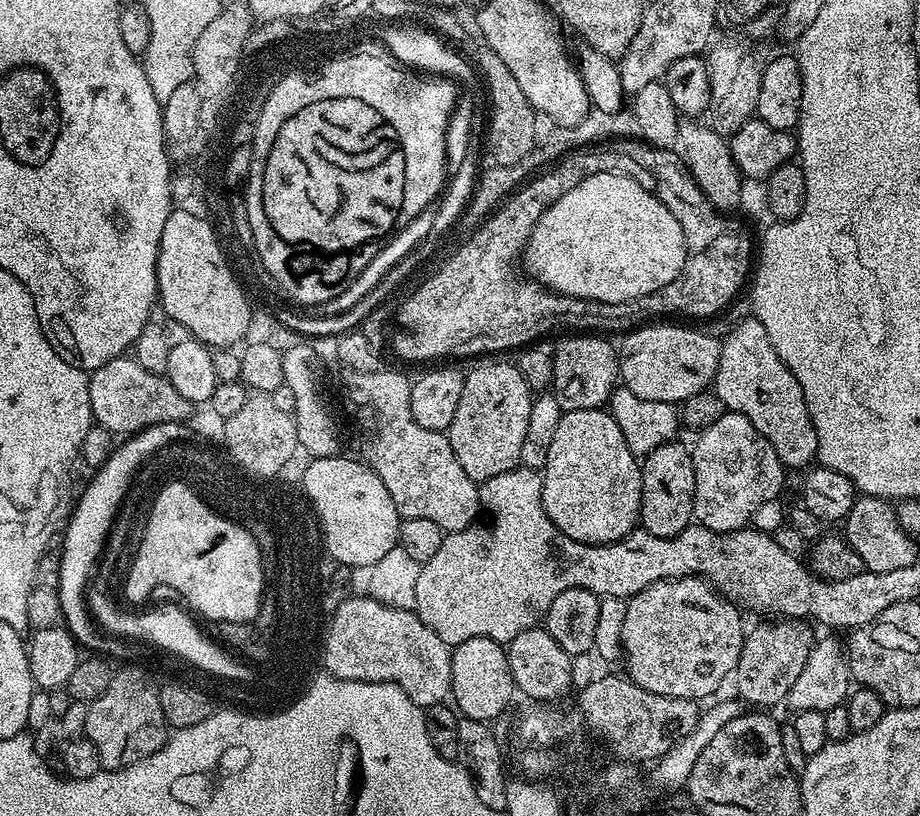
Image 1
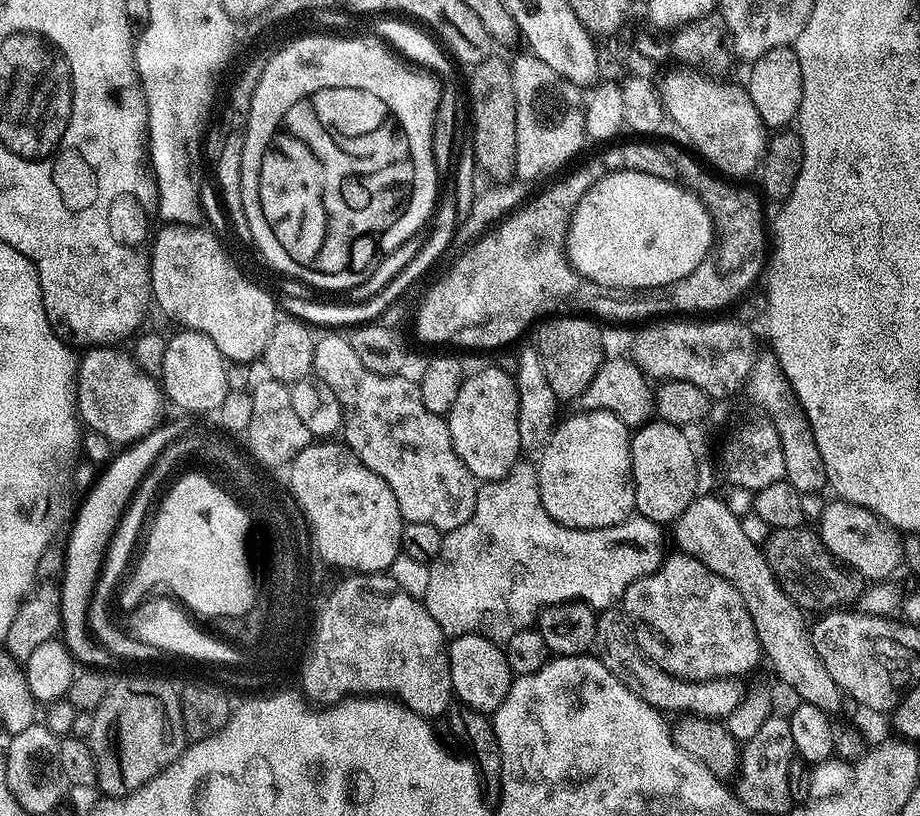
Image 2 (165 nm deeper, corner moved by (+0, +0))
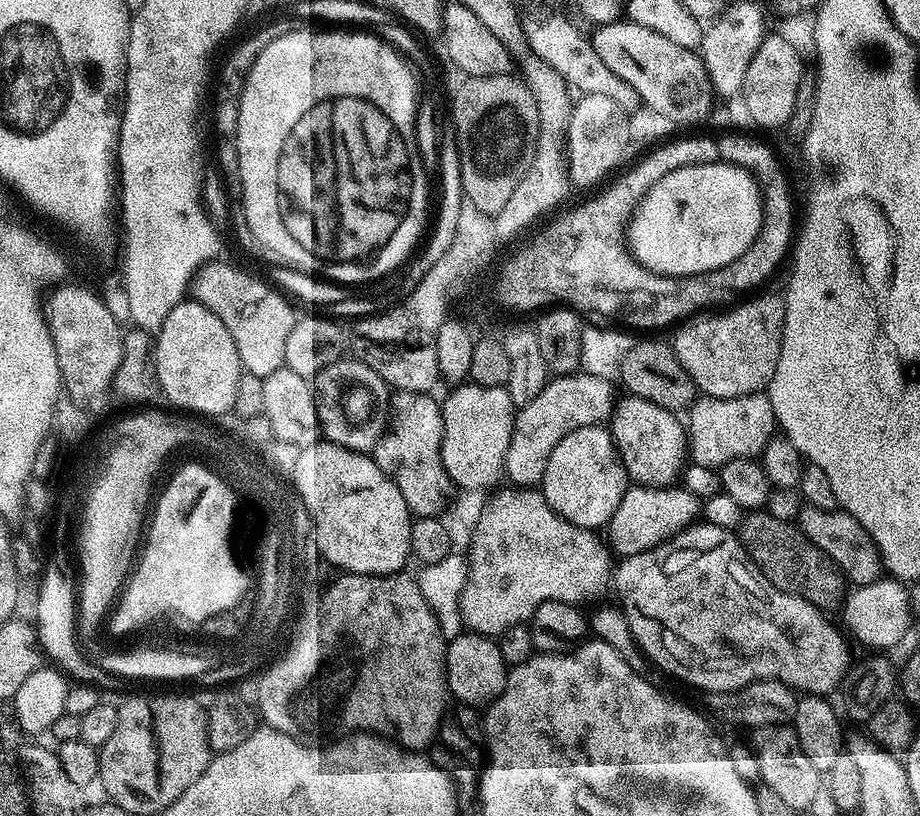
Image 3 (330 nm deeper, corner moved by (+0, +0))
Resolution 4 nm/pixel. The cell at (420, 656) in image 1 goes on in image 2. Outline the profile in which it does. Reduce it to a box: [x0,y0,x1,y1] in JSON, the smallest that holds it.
[304,574,454,718]

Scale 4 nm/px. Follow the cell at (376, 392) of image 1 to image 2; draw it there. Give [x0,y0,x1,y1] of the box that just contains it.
[312,330,479,533]

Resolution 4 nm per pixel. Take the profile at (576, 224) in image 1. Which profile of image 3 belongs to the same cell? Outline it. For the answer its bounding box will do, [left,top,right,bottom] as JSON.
[626,162,764,276]

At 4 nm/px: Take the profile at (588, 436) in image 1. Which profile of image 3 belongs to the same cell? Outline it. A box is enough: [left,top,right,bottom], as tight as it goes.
[542,424,629,530]

